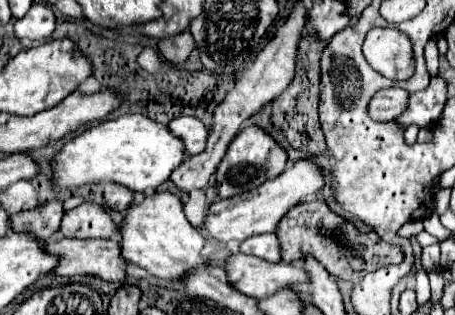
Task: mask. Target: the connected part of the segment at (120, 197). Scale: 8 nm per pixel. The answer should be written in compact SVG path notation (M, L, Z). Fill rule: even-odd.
M105 183L103 185L103 199L105 205L113 211L125 211L127 205L133 201L133 193L125 187L119 187L117 183Z

